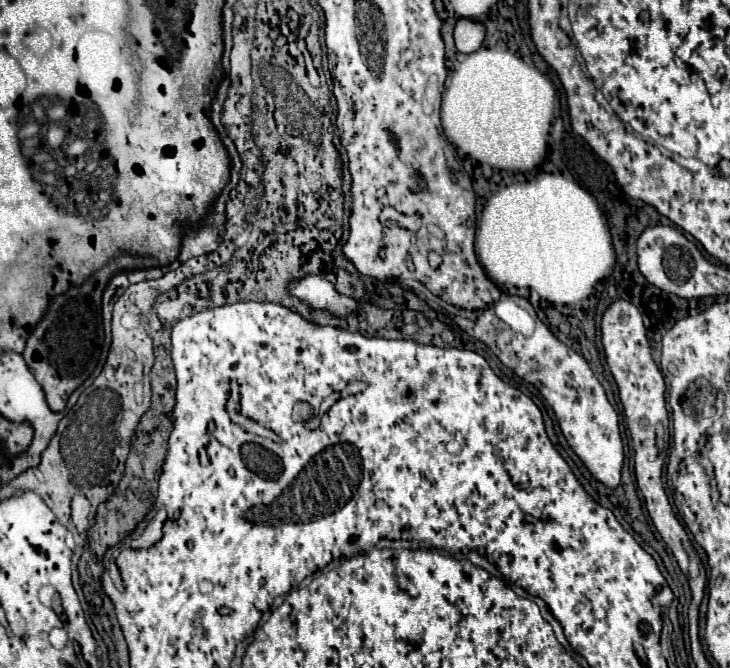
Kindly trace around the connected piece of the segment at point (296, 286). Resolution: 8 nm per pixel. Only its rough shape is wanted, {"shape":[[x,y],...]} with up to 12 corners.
{"shape":[[318,276],[294,280],[290,294],[344,318],[356,300]]}

